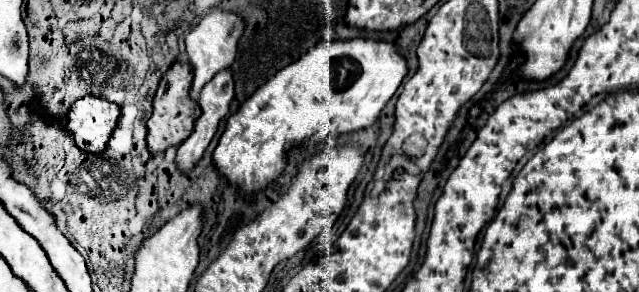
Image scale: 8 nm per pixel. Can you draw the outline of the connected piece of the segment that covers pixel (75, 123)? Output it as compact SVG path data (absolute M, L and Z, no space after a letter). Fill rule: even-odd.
M85 96L71 106L67 114L67 128L83 152L101 154L105 152L119 118L121 108L115 102Z

